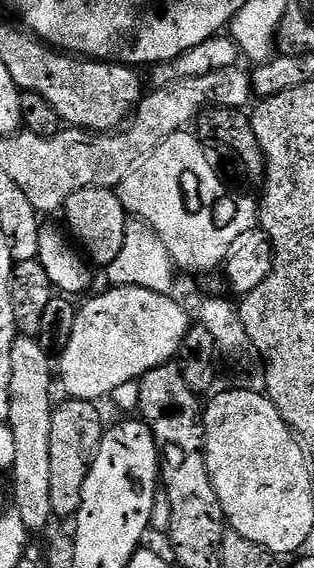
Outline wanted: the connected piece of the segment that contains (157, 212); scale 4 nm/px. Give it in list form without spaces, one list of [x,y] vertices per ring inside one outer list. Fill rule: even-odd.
[[[182,130],[171,134],[171,138],[167,138],[167,142],[163,142],[159,150],[155,150],[155,154],[151,154],[151,158],[147,158],[147,162],[143,162],[139,170],[135,170],[135,174],[129,175],[119,185],[119,195],[126,213],[146,222],[163,240],[174,265],[178,269],[186,268],[186,273],[196,274],[195,272],[209,272],[212,268],[220,269],[224,265],[235,241],[258,223],[259,204],[256,199],[236,196],[225,189],[208,154],[201,149],[200,142],[191,133],[192,131]]]

